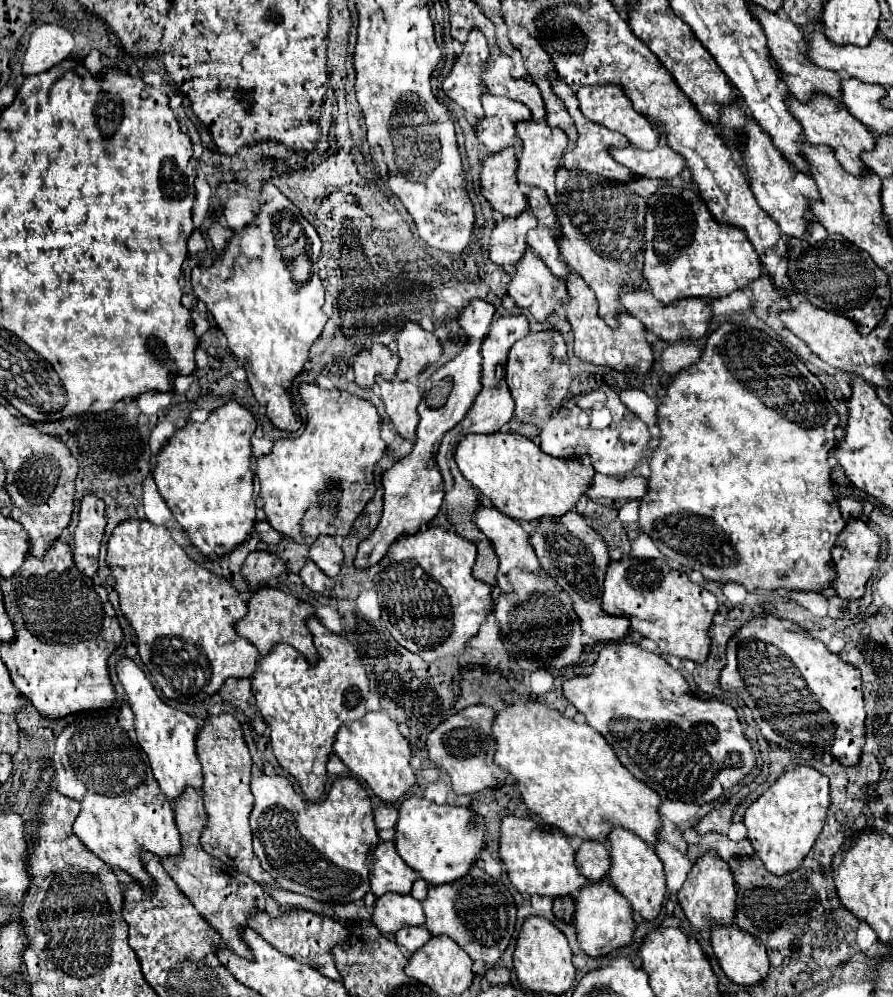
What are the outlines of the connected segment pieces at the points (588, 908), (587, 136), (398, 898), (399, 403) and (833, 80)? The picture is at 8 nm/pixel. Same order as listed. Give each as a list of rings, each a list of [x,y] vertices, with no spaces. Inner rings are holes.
[[[607,879],[589,883],[587,887],[579,891],[579,895],[575,897],[573,923],[577,929],[579,945],[587,955],[605,955],[613,949],[629,945],[633,937],[633,929],[635,929],[629,901]]]
[[[551,77],[551,87],[553,87],[553,91],[557,93],[557,97],[561,97],[561,101],[565,103],[569,115],[571,115],[573,121],[575,121],[577,133],[579,133],[579,135],[577,135],[577,143],[571,145],[571,147],[567,147],[567,151],[563,153],[563,165],[565,165],[567,169],[585,169],[585,171],[589,171],[589,173],[597,173],[597,175],[601,175],[601,177],[611,177],[611,179],[615,179],[615,181],[629,181],[629,179],[633,179],[633,173],[629,173],[629,169],[625,169],[623,165],[619,165],[619,163],[617,163],[615,159],[611,159],[609,153],[607,153],[607,147],[609,147],[609,145],[613,145],[613,147],[625,147],[625,145],[627,145],[625,137],[621,137],[621,135],[615,133],[615,131],[609,131],[607,127],[601,127],[599,123],[587,121],[587,119],[583,117],[583,113],[579,111],[577,97],[575,97],[573,89],[571,89],[565,81],[561,81],[559,77]]]
[[[385,893],[373,905],[371,923],[381,933],[395,933],[405,925],[423,925],[425,913],[421,909],[421,903],[411,895]]]
[[[377,375],[375,383],[379,385],[381,401],[385,403],[385,411],[393,421],[397,433],[407,441],[415,441],[415,427],[419,423],[417,405],[421,401],[419,387],[411,381],[385,381]]]
[[[747,3],[749,13],[759,21],[759,25],[763,27],[765,35],[767,35],[767,49],[769,49],[769,61],[771,65],[777,69],[777,75],[781,77],[781,81],[787,85],[789,93],[801,101],[809,99],[809,93],[817,93],[823,91],[831,97],[841,97],[841,77],[833,71],[825,71],[817,65],[813,65],[811,61],[805,59],[805,39],[803,33],[799,31],[799,27],[787,19],[781,19],[777,13],[765,11],[759,5]]]

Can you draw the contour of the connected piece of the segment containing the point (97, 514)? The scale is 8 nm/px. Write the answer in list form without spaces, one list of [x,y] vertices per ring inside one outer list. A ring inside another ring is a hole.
[[[87,493],[81,499],[79,523],[75,527],[75,565],[85,575],[95,575],[99,563],[99,543],[105,529],[105,503],[95,495]]]

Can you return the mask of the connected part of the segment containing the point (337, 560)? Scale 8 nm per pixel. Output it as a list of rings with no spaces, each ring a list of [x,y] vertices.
[[[319,535],[315,539],[315,543],[311,545],[309,551],[311,561],[323,569],[323,573],[327,577],[335,577],[341,569],[341,561],[343,561],[343,551],[337,545],[335,537],[327,537],[327,535]]]

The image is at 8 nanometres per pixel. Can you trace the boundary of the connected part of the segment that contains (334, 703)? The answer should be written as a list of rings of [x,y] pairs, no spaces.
[[[309,617],[307,627],[319,653],[317,663],[311,665],[289,645],[275,645],[265,657],[259,657],[251,689],[259,713],[271,727],[271,745],[279,765],[297,779],[309,801],[317,801],[325,789],[325,765],[333,753],[331,745],[337,729],[345,721],[361,719],[367,711],[365,699],[369,695],[369,679],[355,647],[345,635],[329,631],[317,617]]]

